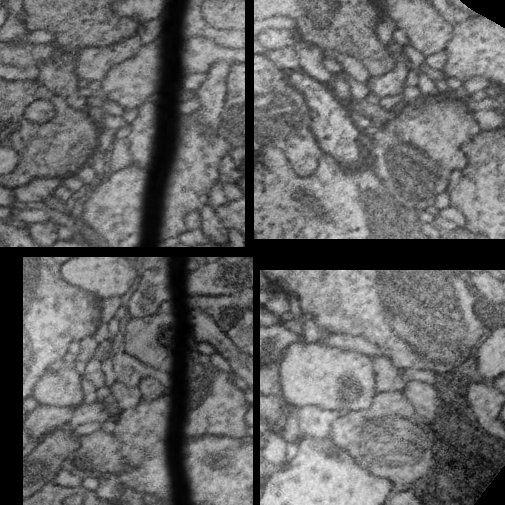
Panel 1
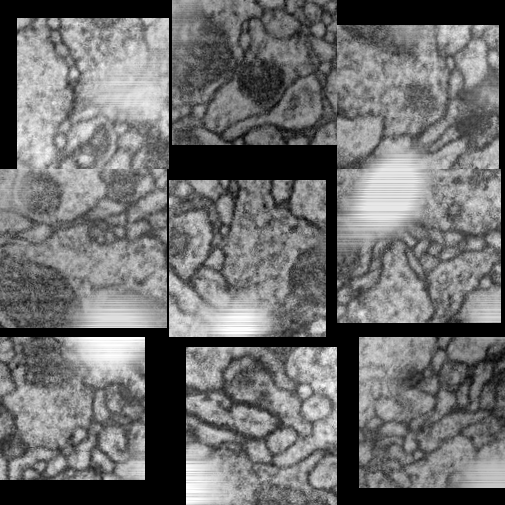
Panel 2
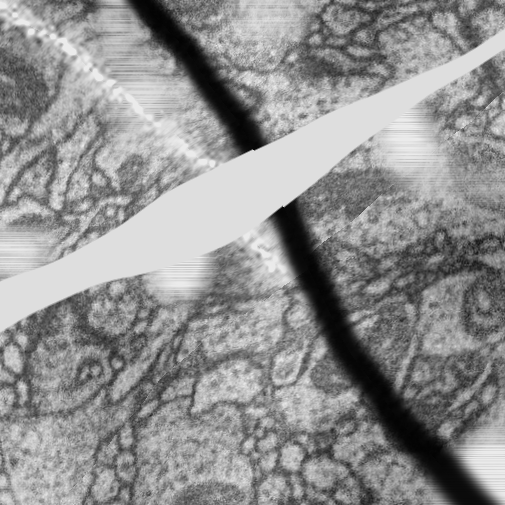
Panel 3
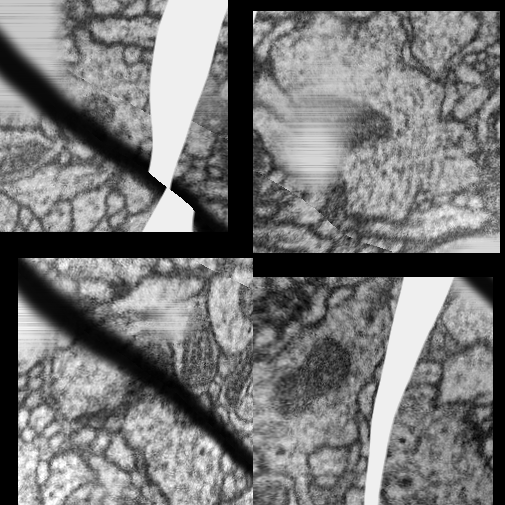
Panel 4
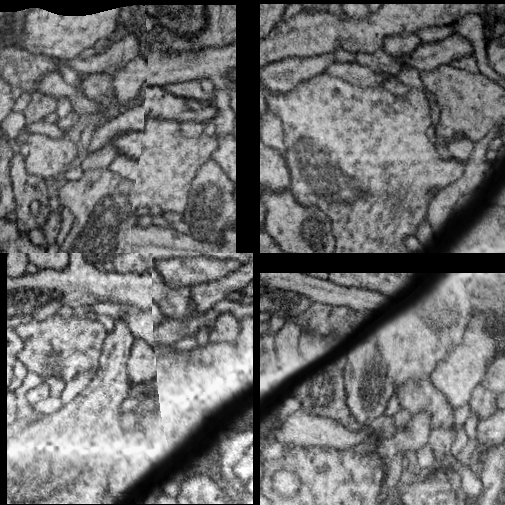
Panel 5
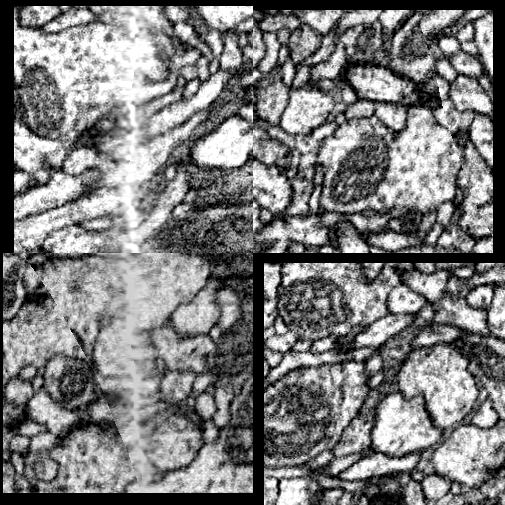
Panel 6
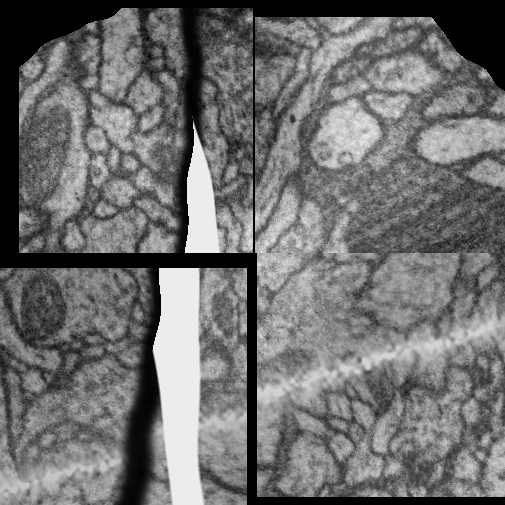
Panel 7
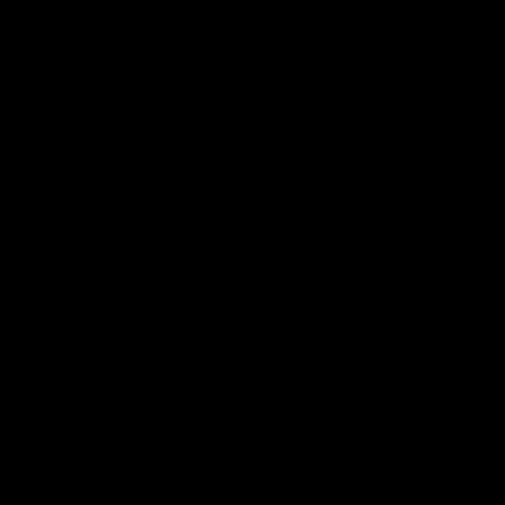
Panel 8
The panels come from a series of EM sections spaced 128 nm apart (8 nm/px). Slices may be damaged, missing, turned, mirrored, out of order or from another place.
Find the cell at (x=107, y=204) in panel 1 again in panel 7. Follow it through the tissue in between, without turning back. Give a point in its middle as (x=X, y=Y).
(x=225, y=439)

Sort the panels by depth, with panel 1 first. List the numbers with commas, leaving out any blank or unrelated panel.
1, 2, 3, 4, 5, 6, 7

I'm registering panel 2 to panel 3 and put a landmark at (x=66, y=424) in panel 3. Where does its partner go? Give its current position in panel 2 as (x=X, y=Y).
(x=481, y=144)

